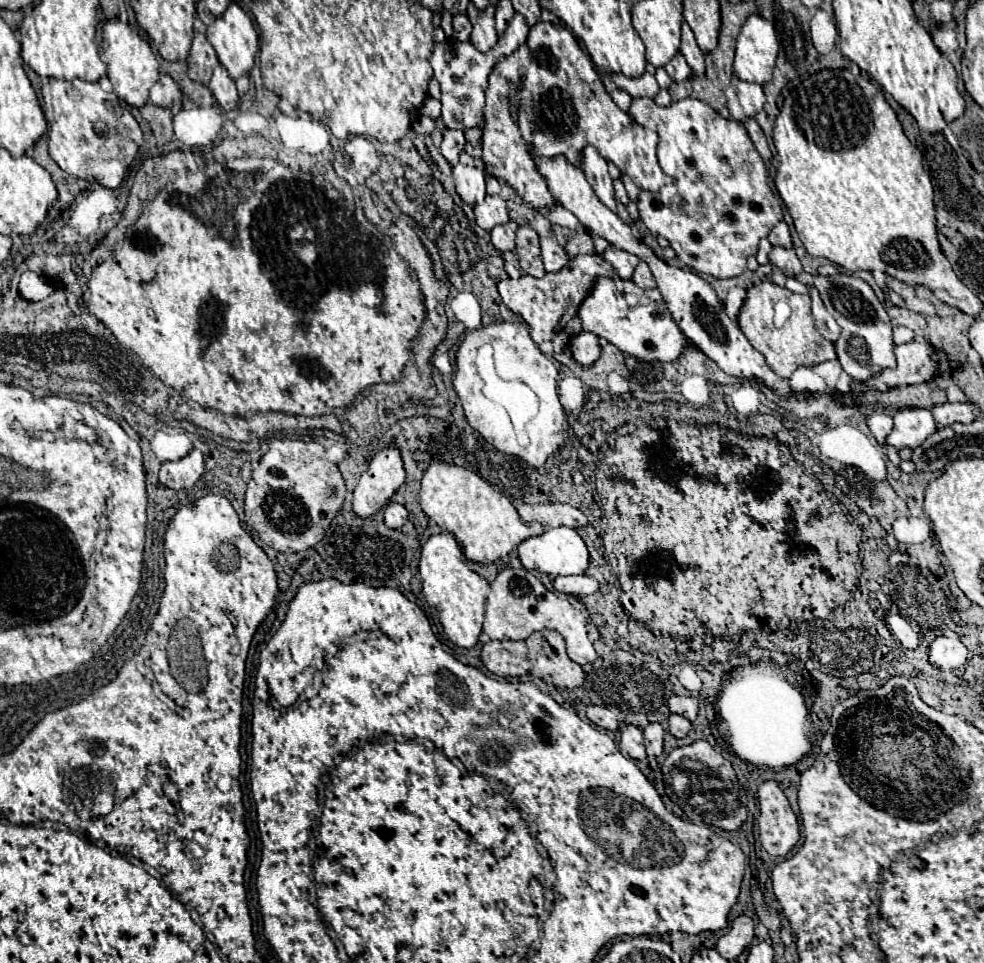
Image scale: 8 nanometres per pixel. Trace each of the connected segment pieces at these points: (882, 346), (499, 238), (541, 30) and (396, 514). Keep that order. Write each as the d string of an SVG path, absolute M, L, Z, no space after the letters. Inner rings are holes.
M800 273L796 277L800 283L810 283L820 291L820 297L828 309L828 313L836 319L842 333L836 341L836 353L842 369L860 383L868 383L882 369L894 369L894 341L892 341L892 325L884 305L876 299L870 285L862 279L850 275L838 277L812 277L808 273Z
M508 221L506 225L496 225L492 229L492 245L506 253L506 251L514 251L514 231L516 231L516 225L512 221Z
M540 21L530 27L528 41L494 67L486 91L484 119L482 155L490 175L512 187L536 209L552 205L554 199L534 169L528 145L534 145L534 155L566 155L570 163L580 165L580 151L590 143L598 147L606 161L612 161L622 173L628 173L640 189L658 191L670 183L670 177L662 173L656 159L658 135L640 127L628 113L616 107L590 55L564 25ZM512 83L516 87L512 87ZM512 101L520 105L520 125L510 117L508 107Z
M388 503L384 507L384 523L390 529L400 529L408 521L408 511L402 503Z

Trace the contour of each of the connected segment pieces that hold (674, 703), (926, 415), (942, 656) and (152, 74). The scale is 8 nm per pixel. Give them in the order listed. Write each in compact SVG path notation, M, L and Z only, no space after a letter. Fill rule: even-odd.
M672 695L668 701L668 707L672 713L684 715L686 719L694 721L696 713L698 713L698 699L688 697L688 695Z
M902 409L894 415L894 431L888 435L886 443L896 449L910 447L916 449L926 441L928 435L936 433L936 421L928 409Z
M936 637L930 645L930 661L940 669L958 669L966 659L968 649L958 637Z
M110 19L102 29L102 61L108 65L108 79L114 85L120 99L132 107L144 107L148 103L148 91L158 81L158 61L148 45L128 23Z

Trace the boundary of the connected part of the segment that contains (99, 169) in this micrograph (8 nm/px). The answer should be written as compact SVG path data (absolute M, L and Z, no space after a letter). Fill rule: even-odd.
M40 78L42 111L50 127L50 157L68 175L88 183L96 181L108 189L118 189L138 151L136 141L142 139L142 131L132 113L120 105L114 93L104 93L98 83Z

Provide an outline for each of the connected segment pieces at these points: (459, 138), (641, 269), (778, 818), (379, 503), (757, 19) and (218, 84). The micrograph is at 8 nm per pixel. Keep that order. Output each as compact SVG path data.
M446 129L444 131L444 141L440 145L440 151L452 167L458 163L458 155L464 149L464 143L466 143L464 133L460 129Z
M640 261L640 263L636 265L634 275L632 275L632 281L634 281L638 287L642 287L642 289L652 289L652 287L656 287L654 277L652 277L652 273L650 273L650 269L648 269L648 265L646 265L644 261Z
M764 781L758 787L758 803L758 831L762 847L774 857L788 855L800 839L800 825L788 797L776 781Z
M386 447L374 455L366 473L362 473L360 483L354 489L354 513L360 517L370 517L380 511L398 487L406 481L406 469L402 455L396 447Z
M752 13L736 39L734 73L742 81L764 85L772 79L772 69L778 57L778 37L774 25L760 13Z
M218 65L214 69L214 75L212 75L212 81L208 87L214 93L216 101L222 105L222 109L232 111L238 107L238 91L234 85L234 79L226 73L226 69L222 65Z

